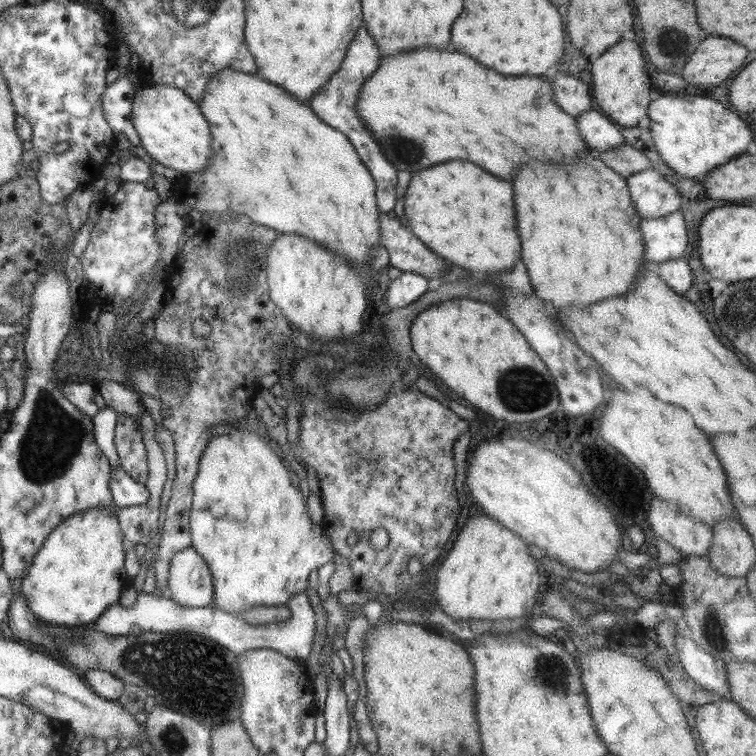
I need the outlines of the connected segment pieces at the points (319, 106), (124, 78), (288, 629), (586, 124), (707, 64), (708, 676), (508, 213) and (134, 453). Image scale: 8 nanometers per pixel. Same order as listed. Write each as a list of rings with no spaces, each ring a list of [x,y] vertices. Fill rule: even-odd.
[[[361,26],[355,34],[357,38],[351,40],[345,60],[341,62],[341,70],[331,76],[327,84],[323,84],[307,102],[308,108],[314,113],[314,116],[332,129],[336,129],[342,135],[347,137],[353,145],[354,152],[357,154],[360,162],[365,166],[375,184],[375,199],[378,211],[380,213],[389,212],[395,204],[395,184],[397,184],[396,169],[387,160],[383,158],[377,141],[371,137],[366,130],[364,123],[356,114],[356,103],[359,95],[361,84],[373,74],[373,70],[379,64],[379,52],[373,44],[373,40],[367,36],[365,28]]]
[[[123,70],[115,82],[106,85],[102,95],[102,112],[109,129],[117,137],[124,138],[124,144],[138,146],[137,137],[130,120],[130,105],[133,96],[133,83],[127,70]]]
[[[304,592],[295,594],[285,604],[290,611],[288,620],[281,623],[269,623],[262,625],[249,625],[239,617],[222,612],[213,605],[204,608],[182,608],[172,602],[168,595],[145,594],[137,595],[133,606],[123,608],[119,604],[109,606],[97,618],[93,624],[93,630],[102,632],[106,636],[126,636],[131,634],[132,627],[137,626],[139,630],[149,632],[173,632],[185,631],[199,636],[205,636],[217,642],[222,648],[229,650],[233,655],[241,655],[245,651],[258,649],[270,649],[279,655],[290,659],[305,660],[309,656],[313,646],[313,635],[315,634],[315,614],[309,604],[309,598]]]
[[[591,109],[575,118],[578,134],[581,135],[581,139],[587,143],[587,147],[593,153],[615,148],[625,142],[621,132],[609,122],[607,117],[601,116]]]
[[[705,38],[683,66],[687,86],[717,86],[743,64],[747,50],[727,38]]]
[[[686,631],[679,633],[675,634],[675,647],[685,674],[701,688],[715,692],[723,700],[730,700],[724,662],[699,649]]]
[[[453,160],[413,174],[404,198],[403,224],[443,260],[477,272],[473,275],[481,276],[489,270],[489,276],[497,276],[519,259],[521,246],[515,232],[513,188],[509,182],[489,176],[469,162]]]
[[[118,414],[114,428],[113,445],[117,451],[120,467],[134,480],[143,483],[147,479],[146,450],[142,442],[142,432],[137,429],[137,422]]]

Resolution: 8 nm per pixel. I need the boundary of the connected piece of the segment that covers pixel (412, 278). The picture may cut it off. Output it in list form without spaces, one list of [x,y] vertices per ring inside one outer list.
[[[401,273],[387,285],[383,301],[389,310],[403,308],[417,300],[427,288],[433,285],[423,276]]]

